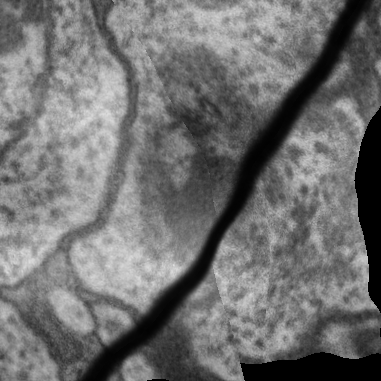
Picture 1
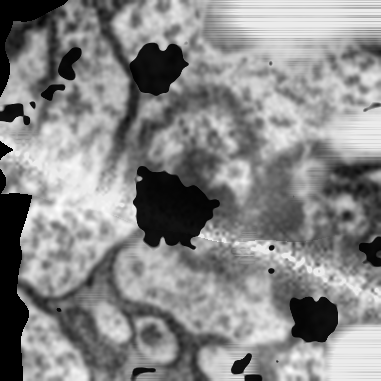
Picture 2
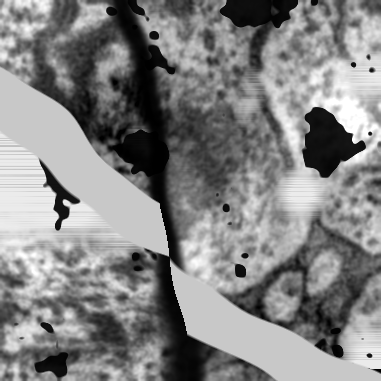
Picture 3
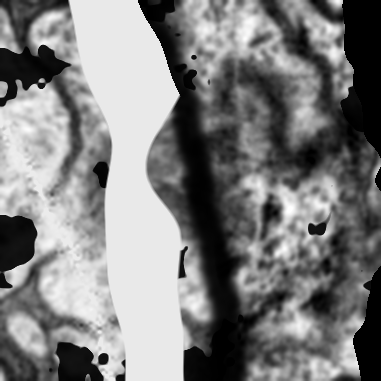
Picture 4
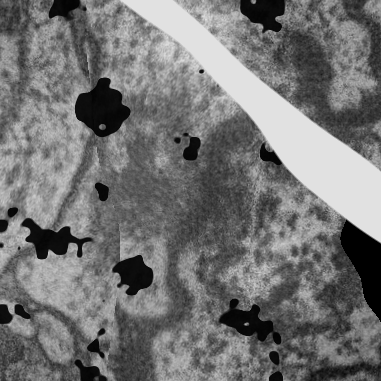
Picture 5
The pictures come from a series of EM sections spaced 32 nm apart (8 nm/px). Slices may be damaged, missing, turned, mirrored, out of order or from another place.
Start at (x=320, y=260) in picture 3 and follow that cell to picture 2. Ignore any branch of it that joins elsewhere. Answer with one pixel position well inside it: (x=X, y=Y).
(x=111, y=320)

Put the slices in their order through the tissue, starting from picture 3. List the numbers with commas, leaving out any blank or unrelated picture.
3, 4, 5, 1, 2

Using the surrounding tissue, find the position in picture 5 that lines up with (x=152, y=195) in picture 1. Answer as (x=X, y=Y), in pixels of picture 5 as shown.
(x=100, y=210)

